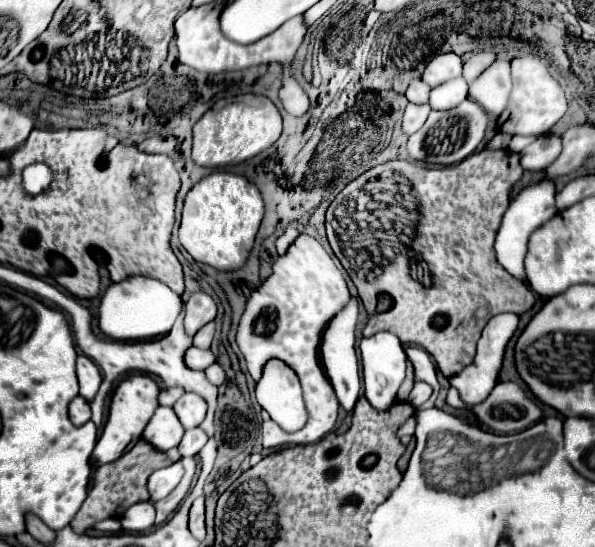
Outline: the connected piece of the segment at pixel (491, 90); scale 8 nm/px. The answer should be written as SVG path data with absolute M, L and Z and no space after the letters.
M496 59L478 79L470 83L468 99L476 101L488 115L500 115L512 89L510 61Z

